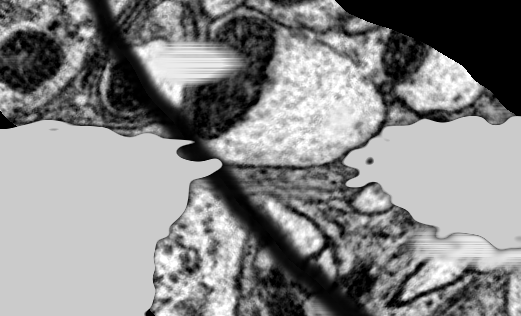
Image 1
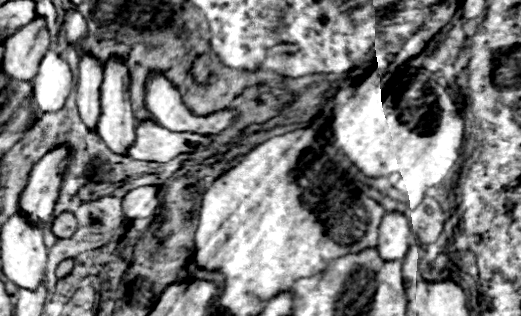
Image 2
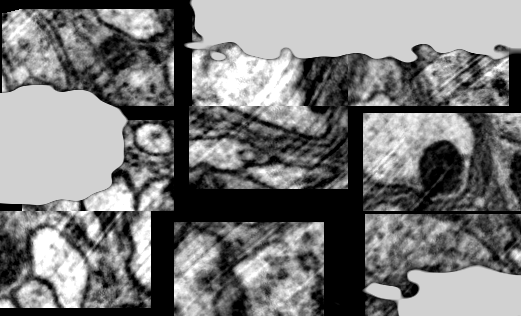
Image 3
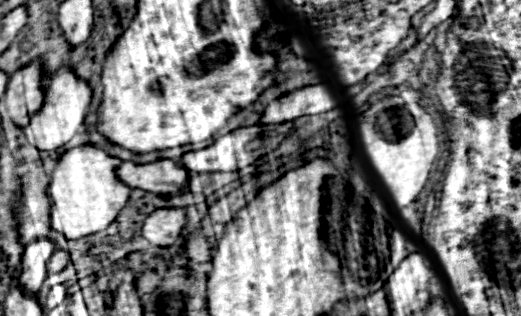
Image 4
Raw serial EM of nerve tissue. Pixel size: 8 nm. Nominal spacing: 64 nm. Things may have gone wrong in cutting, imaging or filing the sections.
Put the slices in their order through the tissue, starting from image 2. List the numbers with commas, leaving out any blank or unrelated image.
2, 1, 3, 4

